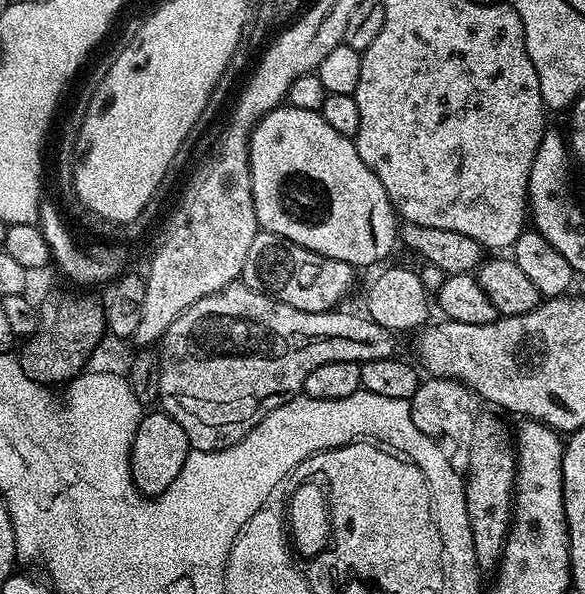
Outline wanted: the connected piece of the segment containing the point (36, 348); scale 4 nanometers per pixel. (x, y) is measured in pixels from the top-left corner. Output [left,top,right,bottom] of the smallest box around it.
[18,293,107,385]

